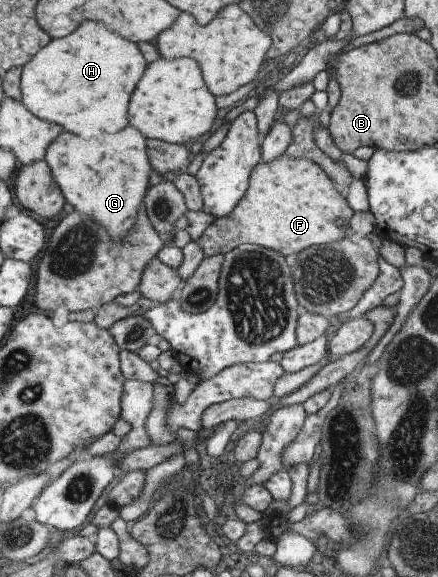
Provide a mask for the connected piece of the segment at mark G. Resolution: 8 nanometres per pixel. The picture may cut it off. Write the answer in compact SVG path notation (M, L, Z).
M130 126L112 136L104 136L102 142L96 138L80 140L74 134L62 132L48 144L44 154L43 162L49 167L64 200L70 202L80 216L84 214L84 218L89 219L92 216L96 227L100 224L112 242L120 242L120 238L132 230L148 192L148 174L152 166L146 158L144 140L146 138Z

